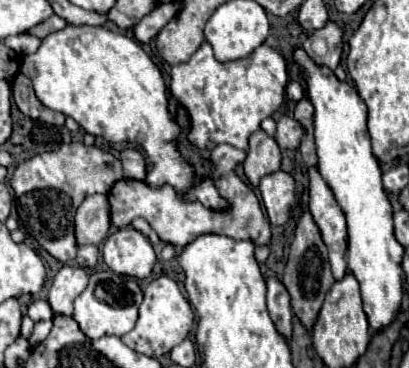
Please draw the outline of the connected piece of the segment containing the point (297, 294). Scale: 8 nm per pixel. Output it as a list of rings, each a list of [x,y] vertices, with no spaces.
[[[308,208],[304,210],[304,214],[302,214],[298,226],[296,226],[296,234],[294,234],[292,244],[290,244],[290,256],[288,256],[288,262],[286,262],[286,268],[284,268],[282,282],[290,292],[294,314],[310,330],[316,316],[318,316],[318,310],[322,308],[326,292],[334,284],[334,276],[330,272],[326,244],[322,242],[322,234],[320,234],[320,230],[318,230],[318,226],[316,226]]]

